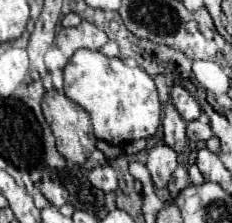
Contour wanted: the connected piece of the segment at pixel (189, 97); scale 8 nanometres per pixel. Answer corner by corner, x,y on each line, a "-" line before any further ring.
173,86
171,90
171,102
173,106
179,110
179,114
189,122
189,120
197,120
201,116
201,106
199,102
193,98
193,94
189,94
183,86

